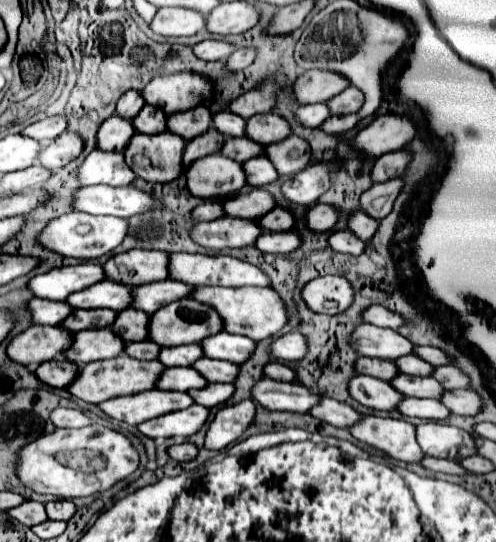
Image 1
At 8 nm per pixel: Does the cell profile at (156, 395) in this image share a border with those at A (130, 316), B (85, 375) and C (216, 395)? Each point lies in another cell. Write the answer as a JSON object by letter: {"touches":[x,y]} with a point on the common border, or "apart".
{"A":"apart","B":{"touches":[126,394]},"C":{"touches":[191,396]}}

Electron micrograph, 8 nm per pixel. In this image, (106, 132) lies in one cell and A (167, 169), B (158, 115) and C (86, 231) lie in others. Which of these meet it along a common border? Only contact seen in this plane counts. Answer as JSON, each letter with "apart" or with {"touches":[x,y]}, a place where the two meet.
{"A":{"touches":[130,140]},"B":{"touches":[134,125]},"C":"apart"}

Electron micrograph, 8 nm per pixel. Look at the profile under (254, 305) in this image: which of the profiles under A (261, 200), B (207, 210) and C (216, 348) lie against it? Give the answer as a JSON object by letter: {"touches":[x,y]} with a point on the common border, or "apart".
{"A":"apart","B":"apart","C":{"touches":[240,334]}}

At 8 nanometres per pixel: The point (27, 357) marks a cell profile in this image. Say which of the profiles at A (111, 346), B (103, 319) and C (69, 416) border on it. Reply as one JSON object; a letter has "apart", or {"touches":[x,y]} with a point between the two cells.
{"A":{"touches":[69,345]},"B":{"touches":[67,328]},"C":"apart"}

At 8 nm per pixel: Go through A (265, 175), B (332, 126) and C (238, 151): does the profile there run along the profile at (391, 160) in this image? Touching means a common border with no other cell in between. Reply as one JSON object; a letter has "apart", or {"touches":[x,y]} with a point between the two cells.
{"A":"apart","B":"apart","C":"apart"}

